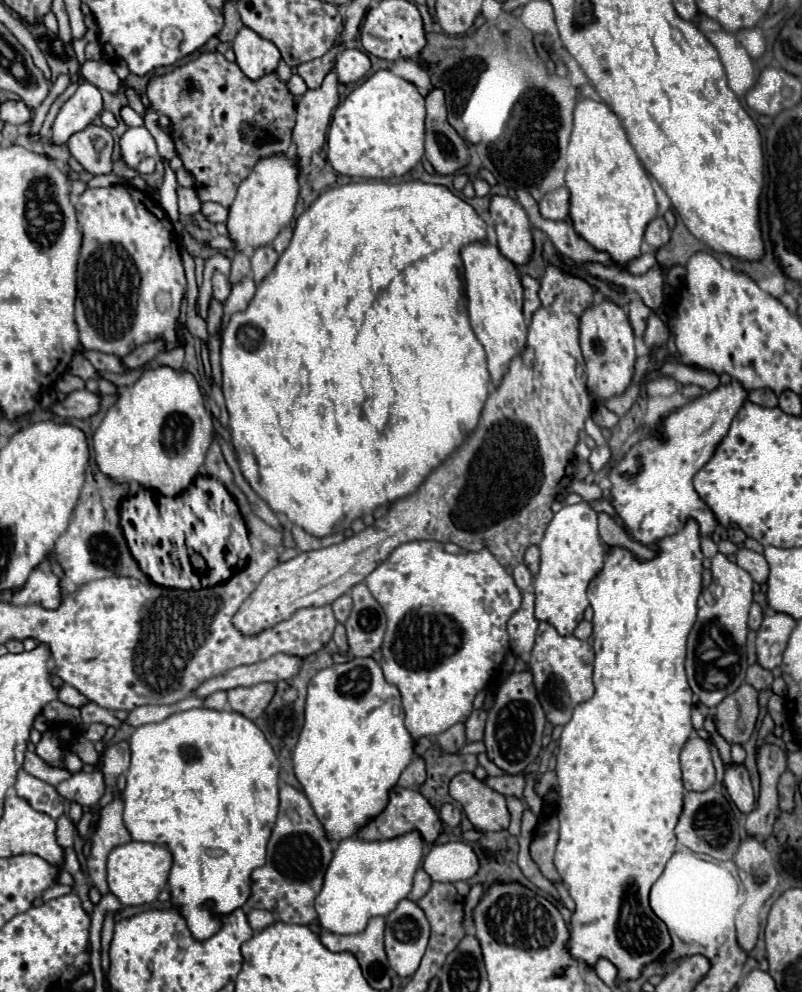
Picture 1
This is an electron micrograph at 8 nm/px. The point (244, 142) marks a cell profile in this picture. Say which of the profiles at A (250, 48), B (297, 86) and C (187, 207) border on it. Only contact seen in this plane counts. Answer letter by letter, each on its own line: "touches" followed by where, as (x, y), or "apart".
A: touches (247, 76)
B: touches (289, 91)
C: touches (197, 195)

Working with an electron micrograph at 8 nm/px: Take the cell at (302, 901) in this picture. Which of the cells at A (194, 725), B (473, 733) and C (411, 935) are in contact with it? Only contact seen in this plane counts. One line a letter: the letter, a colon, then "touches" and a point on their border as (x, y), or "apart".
A: touches (266, 847)
B: apart
C: apart

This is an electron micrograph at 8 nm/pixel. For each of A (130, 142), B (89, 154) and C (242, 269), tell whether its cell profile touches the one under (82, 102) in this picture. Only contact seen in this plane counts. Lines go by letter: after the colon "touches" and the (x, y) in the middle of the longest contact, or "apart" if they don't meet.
A: apart
B: touches (78, 132)
C: apart

